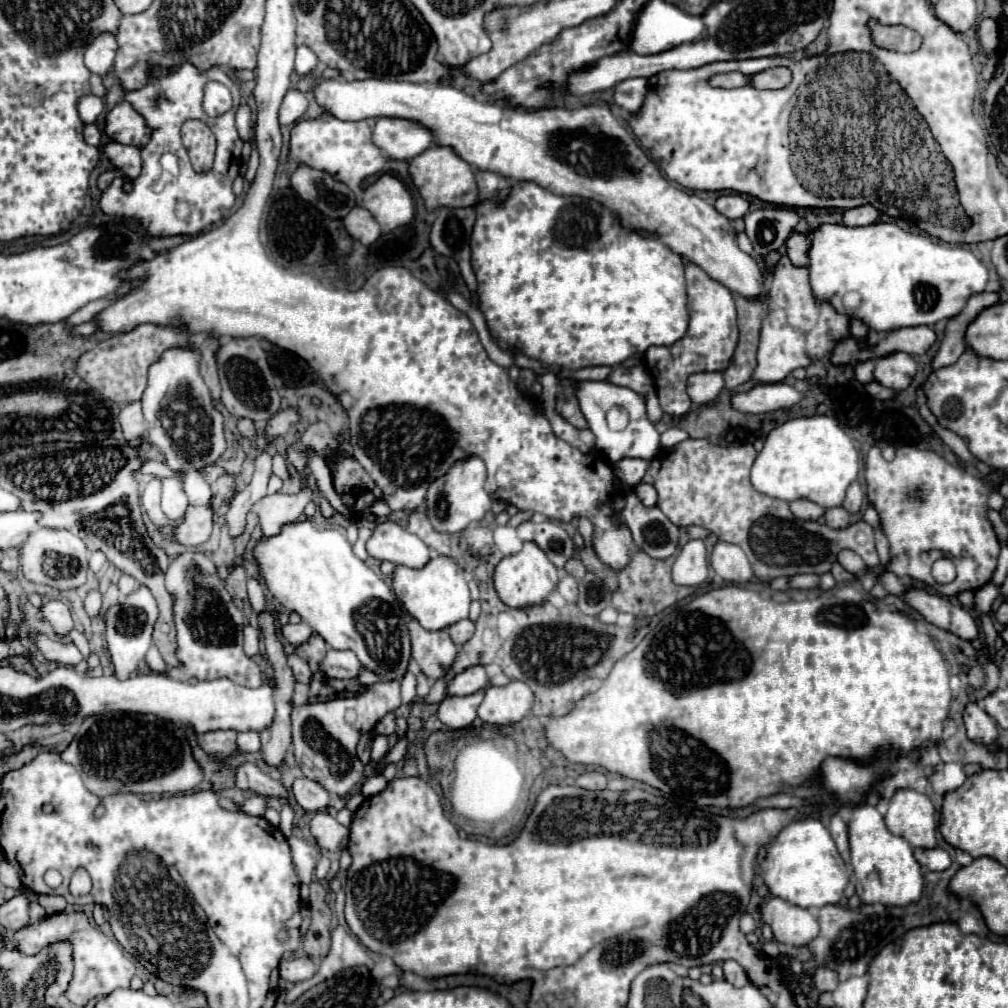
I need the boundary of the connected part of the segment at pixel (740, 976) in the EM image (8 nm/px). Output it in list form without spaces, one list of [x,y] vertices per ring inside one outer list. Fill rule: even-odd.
[[[725,961],[723,973],[725,973],[725,981],[729,981],[733,987],[745,987],[749,983],[743,967],[739,967],[739,963],[735,961]]]

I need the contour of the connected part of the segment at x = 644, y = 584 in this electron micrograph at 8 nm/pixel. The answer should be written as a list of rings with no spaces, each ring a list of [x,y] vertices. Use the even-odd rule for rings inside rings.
[[[581,517],[579,519],[579,533],[583,535],[583,541],[585,541],[585,547],[579,551],[579,557],[583,561],[583,565],[587,567],[587,571],[599,575],[603,581],[609,583],[611,591],[613,591],[613,607],[621,613],[633,613],[633,615],[645,615],[645,617],[651,617],[651,615],[657,615],[659,611],[671,607],[673,603],[689,597],[695,587],[679,587],[671,581],[671,567],[675,563],[675,557],[671,559],[665,559],[665,561],[657,561],[657,559],[651,559],[649,555],[645,555],[643,551],[635,553],[629,561],[629,565],[621,571],[613,571],[609,569],[593,551],[593,525],[589,519]]]

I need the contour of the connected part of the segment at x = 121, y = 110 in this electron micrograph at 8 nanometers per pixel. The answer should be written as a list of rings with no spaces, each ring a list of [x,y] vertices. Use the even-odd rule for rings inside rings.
[[[127,101],[115,105],[107,113],[107,129],[105,133],[123,145],[133,145],[133,147],[145,147],[151,137],[151,127],[147,125],[145,117],[137,113]]]

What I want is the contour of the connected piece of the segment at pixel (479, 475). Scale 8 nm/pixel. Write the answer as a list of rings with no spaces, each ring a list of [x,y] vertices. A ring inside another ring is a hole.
[[[469,455],[467,459],[455,461],[451,469],[443,477],[435,479],[427,489],[425,503],[427,503],[427,517],[431,525],[437,531],[457,533],[463,531],[469,523],[481,521],[493,503],[491,495],[485,491],[485,479],[487,479],[487,471],[483,459]]]

